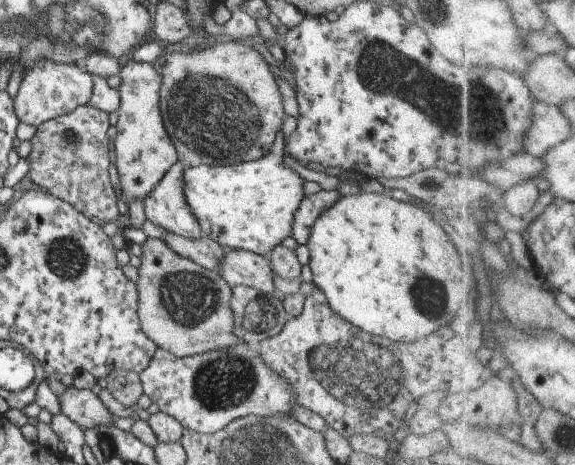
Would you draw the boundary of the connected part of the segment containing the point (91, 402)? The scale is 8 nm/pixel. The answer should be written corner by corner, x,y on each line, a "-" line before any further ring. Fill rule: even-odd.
66,386
65,391
56,396
56,400
60,413
82,430
100,424
111,426
114,420
114,416
98,400
95,390
78,390
74,386

